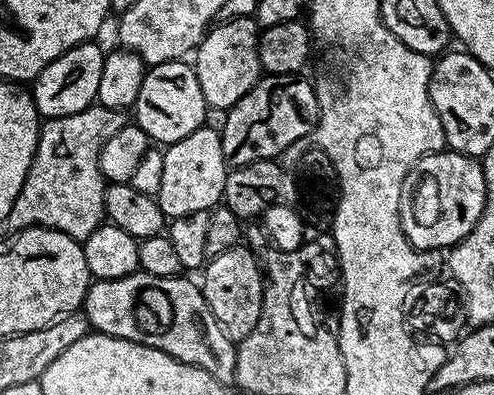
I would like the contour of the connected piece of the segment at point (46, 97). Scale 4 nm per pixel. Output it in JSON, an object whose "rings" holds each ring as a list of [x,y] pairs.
{"rings":[[[90,41],[67,49],[67,53],[48,63],[31,83],[38,116],[42,120],[58,119],[94,106],[99,93],[99,81],[103,77],[105,56],[106,52],[101,51],[97,41]]]}

